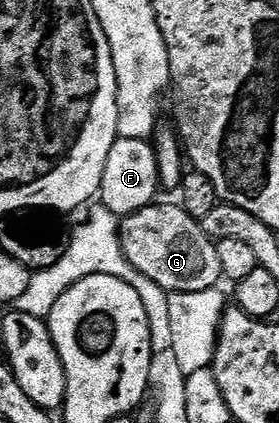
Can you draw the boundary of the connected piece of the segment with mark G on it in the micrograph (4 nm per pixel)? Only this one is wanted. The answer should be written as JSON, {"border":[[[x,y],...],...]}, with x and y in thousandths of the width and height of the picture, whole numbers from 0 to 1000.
{"border":[[[538,482],[477,506],[452,506],[430,518],[434,530],[434,584],[470,615],[477,631],[527,662],[556,662],[570,681],[584,681],[606,695],[681,695],[685,690],[728,690],[756,686],[796,664],[792,636],[785,634],[785,596],[767,565],[728,548],[717,522],[685,511],[642,482],[620,487],[563,487]]]}

